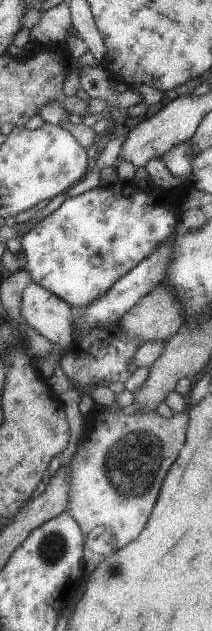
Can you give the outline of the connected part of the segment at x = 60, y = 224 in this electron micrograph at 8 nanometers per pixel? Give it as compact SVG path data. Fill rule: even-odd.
M116 183L110 187L97 186L76 197L64 201L60 207L44 219L37 221L21 239L30 281L54 293L62 301L66 301L75 310L82 309L108 293L108 289L130 269L136 267L142 259L146 259L156 245L166 241L170 233L181 226L176 211L182 204L183 192L162 193L154 185L153 191L139 190L136 183ZM97 255L102 259L100 265L92 265L90 258Z

